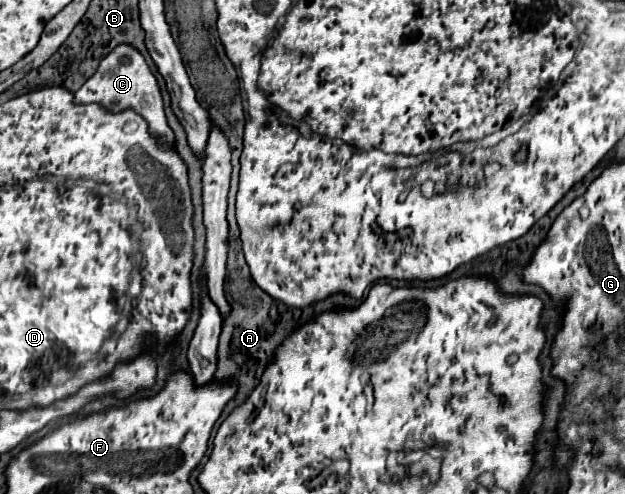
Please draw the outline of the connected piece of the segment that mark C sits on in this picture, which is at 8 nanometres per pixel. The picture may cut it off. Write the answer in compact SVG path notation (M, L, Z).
M119 44L101 60L97 72L75 92L75 100L77 104L99 102L99 104L105 104L105 108L113 108L113 110L135 108L137 114L145 116L155 136L165 136L165 140L173 140L173 130L167 126L167 120L165 120L163 100L161 100L157 80L149 70L145 58L129 44Z

